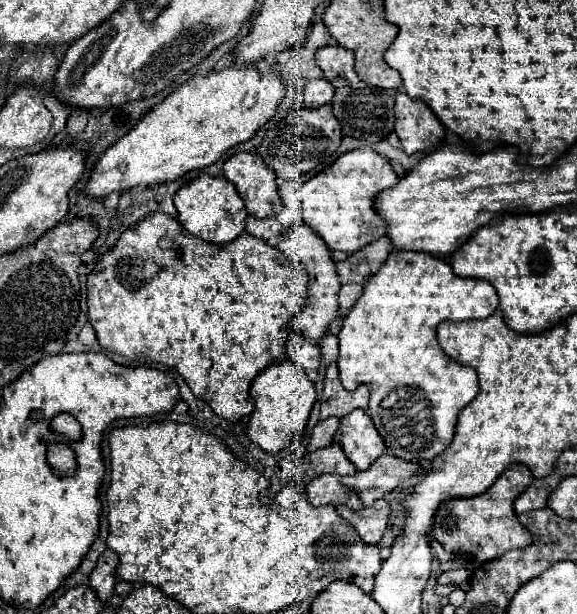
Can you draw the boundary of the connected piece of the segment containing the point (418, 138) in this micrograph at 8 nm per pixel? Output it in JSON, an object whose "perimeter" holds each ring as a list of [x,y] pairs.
{"perimeter":[[[395,91],[393,97],[395,133],[401,139],[401,147],[409,155],[431,149],[445,137],[445,127],[421,99],[411,99],[401,91]]]}

